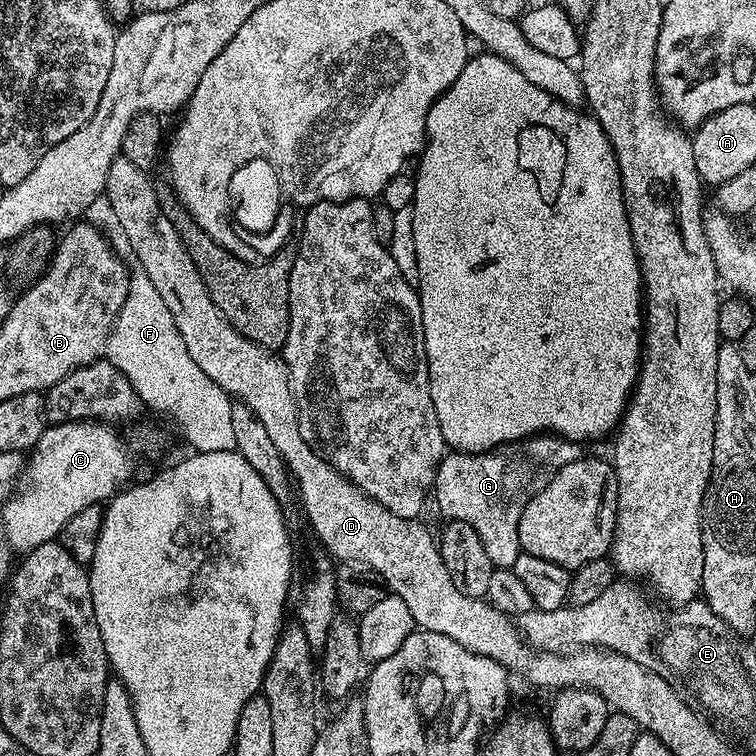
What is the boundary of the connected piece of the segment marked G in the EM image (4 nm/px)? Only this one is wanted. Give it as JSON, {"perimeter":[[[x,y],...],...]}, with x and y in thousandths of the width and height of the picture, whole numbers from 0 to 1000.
{"perimeter":[[[710,574],[681,583],[676,595],[594,597],[577,619],[574,661],[577,656],[577,667],[587,685],[627,696],[652,751],[677,751],[690,729],[685,712],[690,675],[730,636],[734,624],[769,607],[767,593],[763,583],[747,582],[743,577]]]}

